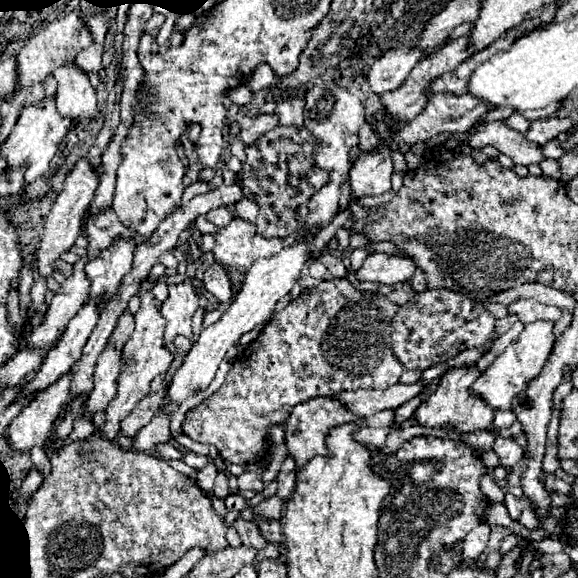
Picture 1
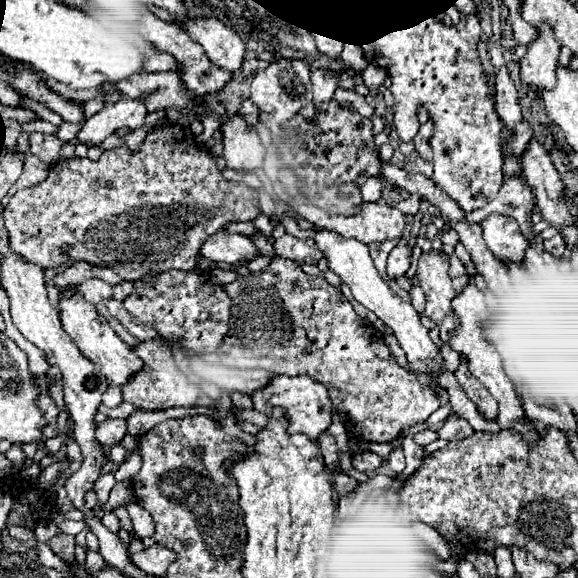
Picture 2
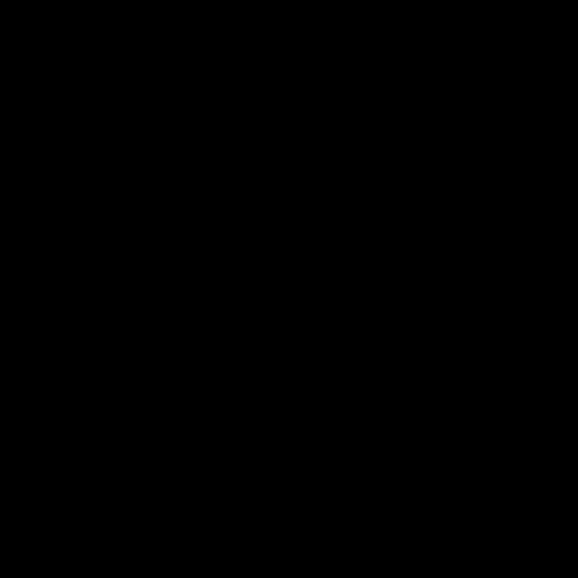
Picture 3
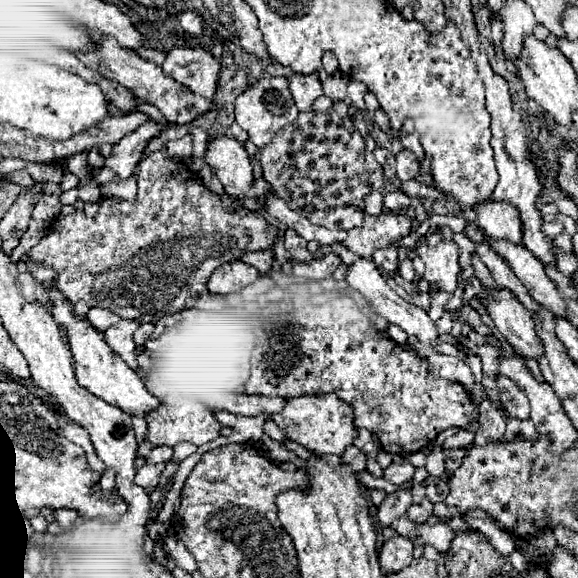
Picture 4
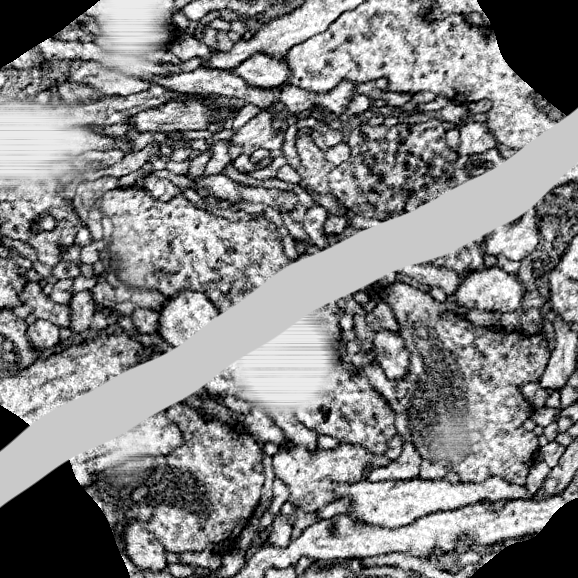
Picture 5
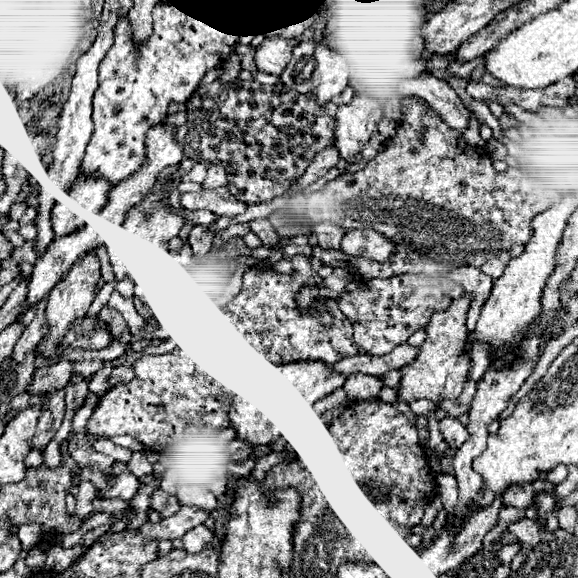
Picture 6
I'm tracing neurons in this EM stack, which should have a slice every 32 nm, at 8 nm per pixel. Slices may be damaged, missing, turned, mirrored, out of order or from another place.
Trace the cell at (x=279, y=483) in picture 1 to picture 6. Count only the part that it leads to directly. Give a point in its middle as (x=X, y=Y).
(x=238, y=450)

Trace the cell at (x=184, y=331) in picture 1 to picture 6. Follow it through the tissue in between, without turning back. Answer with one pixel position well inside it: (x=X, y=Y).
(x=149, y=229)

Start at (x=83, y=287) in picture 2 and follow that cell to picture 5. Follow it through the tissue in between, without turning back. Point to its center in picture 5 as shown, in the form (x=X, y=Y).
(x=405, y=467)

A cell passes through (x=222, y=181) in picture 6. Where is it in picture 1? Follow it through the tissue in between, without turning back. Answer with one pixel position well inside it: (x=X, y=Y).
(x=247, y=210)

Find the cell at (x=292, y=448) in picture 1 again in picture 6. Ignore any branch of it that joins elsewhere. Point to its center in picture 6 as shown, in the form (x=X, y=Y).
(x=257, y=418)

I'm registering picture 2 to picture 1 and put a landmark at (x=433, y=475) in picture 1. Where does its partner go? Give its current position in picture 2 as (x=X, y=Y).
(x=185, y=455)

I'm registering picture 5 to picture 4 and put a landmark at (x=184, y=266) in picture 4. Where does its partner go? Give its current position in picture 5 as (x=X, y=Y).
(x=429, y=384)

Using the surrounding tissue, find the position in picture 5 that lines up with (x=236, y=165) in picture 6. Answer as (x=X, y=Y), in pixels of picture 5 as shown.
(x=358, y=163)

